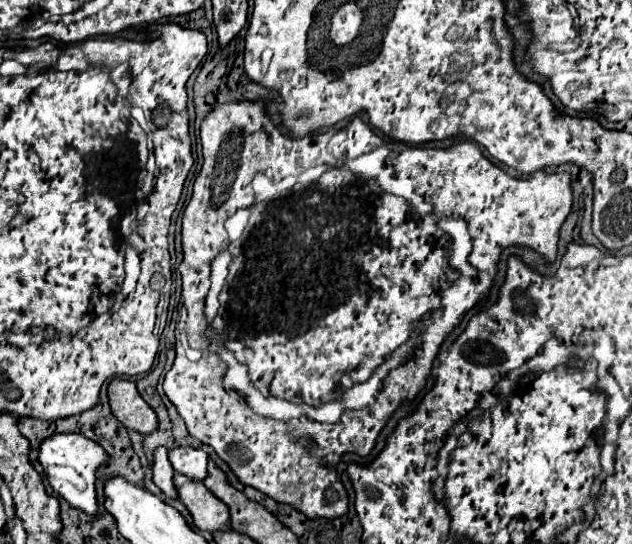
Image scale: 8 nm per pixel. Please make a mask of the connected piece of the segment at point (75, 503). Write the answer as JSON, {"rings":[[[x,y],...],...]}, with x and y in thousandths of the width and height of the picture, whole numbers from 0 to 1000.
{"rings":[[[116,794],[103,798],[87,798],[71,805],[65,813],[62,827],[62,849],[74,871],[74,882],[81,897],[100,912],[116,934],[131,938],[141,949],[157,949],[157,923],[153,923],[153,904],[150,904],[150,886],[153,886],[153,868],[163,853],[172,849],[172,835],[163,827],[160,816]]]}

